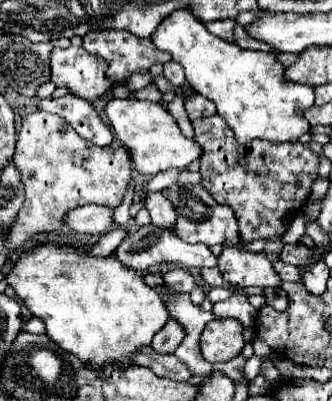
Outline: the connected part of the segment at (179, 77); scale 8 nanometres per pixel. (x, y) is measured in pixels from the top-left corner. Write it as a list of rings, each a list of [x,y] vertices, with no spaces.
[[[170,60],[170,62],[164,64],[164,76],[166,76],[166,80],[168,80],[172,86],[182,86],[182,82],[186,80],[182,66],[180,66],[178,62],[174,62],[174,60]]]

